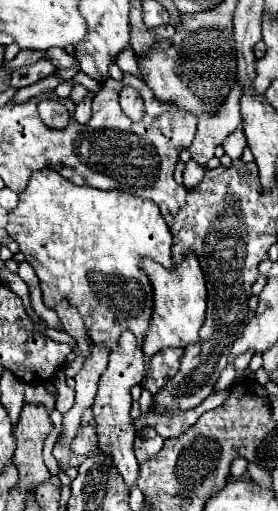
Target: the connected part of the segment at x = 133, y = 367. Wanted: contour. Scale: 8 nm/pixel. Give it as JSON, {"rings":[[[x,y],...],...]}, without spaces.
{"rings":[[[123,331],[123,335],[119,337],[119,347],[115,349],[115,353],[109,355],[109,365],[99,379],[99,391],[97,391],[97,397],[93,403],[93,417],[95,417],[95,427],[97,427],[99,449],[113,457],[113,463],[127,485],[137,483],[137,471],[139,471],[139,463],[133,453],[133,439],[135,439],[137,429],[133,427],[133,419],[129,417],[129,409],[131,409],[131,401],[133,401],[129,395],[129,389],[143,381],[145,371],[147,369],[143,363],[143,349],[137,343],[137,337],[131,331]]]}

